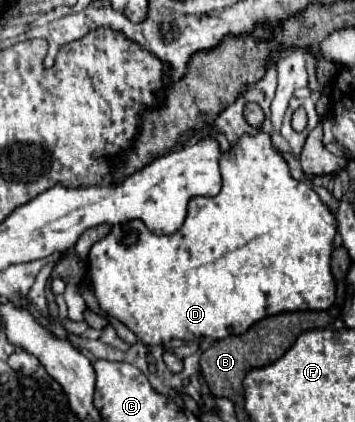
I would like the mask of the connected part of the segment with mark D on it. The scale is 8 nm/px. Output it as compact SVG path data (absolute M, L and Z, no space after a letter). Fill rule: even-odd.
M258 132L254 136L244 134L238 138L238 142L228 150L228 156L220 156L220 174L222 174L222 190L218 196L212 198L192 198L188 206L188 216L184 226L168 236L156 236L152 234L140 220L132 220L124 226L114 226L112 232L96 242L90 250L88 258L88 282L94 288L94 294L100 302L100 308L124 322L132 332L138 336L140 342L156 346L156 344L166 344L172 338L178 340L196 340L196 338L212 338L212 340L222 340L232 334L244 334L254 322L280 314L280 312L292 312L292 310L328 310L334 304L334 278L331 272L331 256L334 250L334 236L338 230L338 220L334 212L320 200L320 196L308 188L304 182L298 182L290 176L290 168L282 154L274 148L272 138L268 132ZM126 232L138 232L138 240L132 246L126 246L122 242L122 236Z

